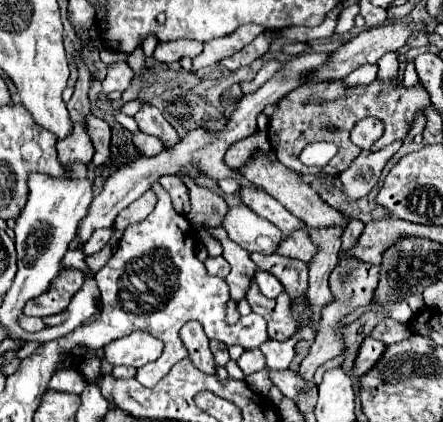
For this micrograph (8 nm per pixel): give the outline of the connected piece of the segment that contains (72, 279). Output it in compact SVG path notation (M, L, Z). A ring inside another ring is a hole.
M65 270L61 272L51 290L47 290L45 294L41 294L39 298L33 298L31 302L27 302L23 306L23 314L25 316L51 316L51 314L59 314L69 306L69 300L73 298L73 294L81 288L85 276L81 270Z

